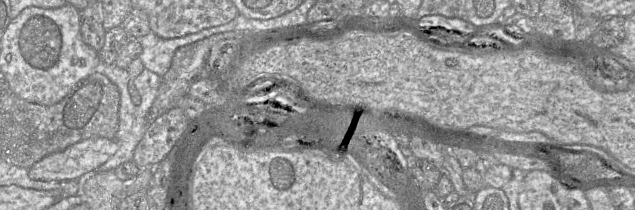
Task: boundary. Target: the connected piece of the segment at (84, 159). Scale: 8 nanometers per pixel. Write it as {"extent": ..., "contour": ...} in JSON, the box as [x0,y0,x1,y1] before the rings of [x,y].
{"extent":[28,137,119,180],"contour":[[[91,137],[52,153],[28,169],[33,180],[78,180],[104,164],[119,149],[116,139]]]}

